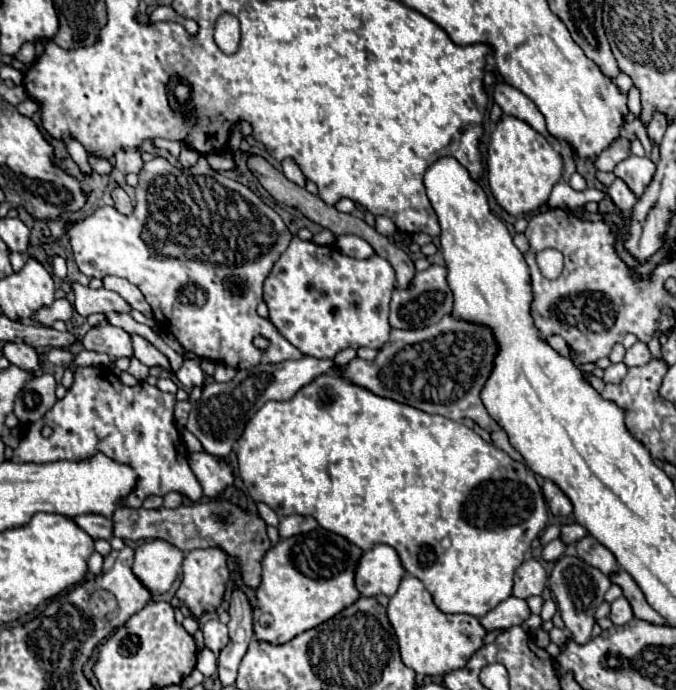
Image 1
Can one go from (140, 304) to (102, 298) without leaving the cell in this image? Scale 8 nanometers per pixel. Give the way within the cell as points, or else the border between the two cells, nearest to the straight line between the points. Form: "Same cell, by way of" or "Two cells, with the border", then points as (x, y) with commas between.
Two cells, with the border (103, 286), (105, 287), (105, 289), (116, 291), (125, 301), (127, 301), (127, 303), (132, 308)

